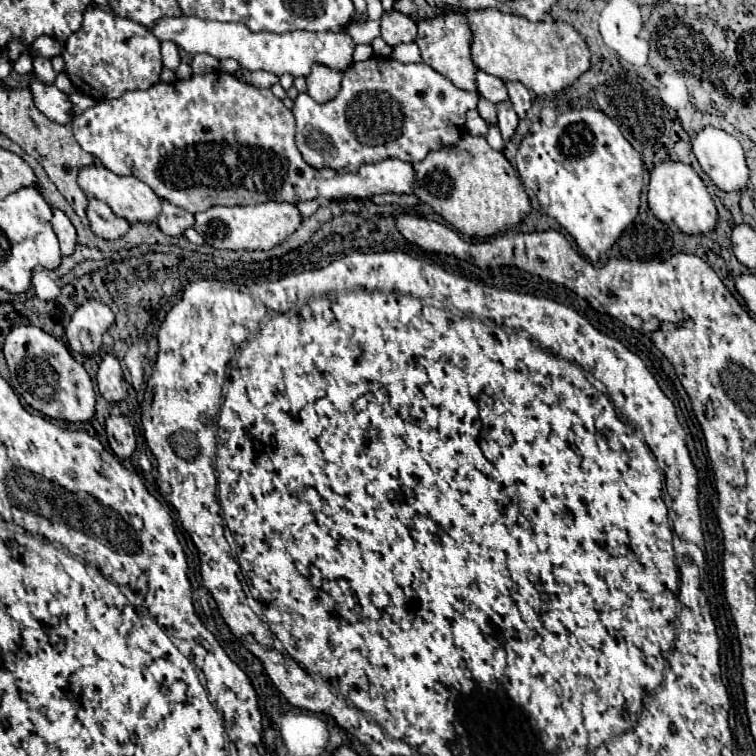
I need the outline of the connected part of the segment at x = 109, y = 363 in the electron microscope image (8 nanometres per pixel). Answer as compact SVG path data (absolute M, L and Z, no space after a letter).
M105 355L99 371L97 371L97 385L101 395L107 401L123 401L127 399L127 389L125 389L125 381L123 381L123 371L119 365L119 359L115 355Z

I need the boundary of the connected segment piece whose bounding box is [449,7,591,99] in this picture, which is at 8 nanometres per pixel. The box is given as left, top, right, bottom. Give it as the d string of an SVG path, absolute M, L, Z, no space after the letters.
M449 9L465 15L471 29L471 57L479 71L495 75L503 81L519 81L539 97L553 99L569 87L581 73L589 69L589 49L583 37L569 23L527 21L519 15L507 15L499 9Z

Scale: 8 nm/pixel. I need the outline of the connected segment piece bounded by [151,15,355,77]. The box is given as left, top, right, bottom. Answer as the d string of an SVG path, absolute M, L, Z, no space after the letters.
M165 17L151 29L159 41L175 41L189 55L209 53L217 59L233 57L247 71L269 71L277 77L289 73L293 77L307 77L313 63L325 63L333 69L345 71L353 61L353 43L347 31L341 33L311 33L311 31L289 31L289 33L269 33L249 31L243 23L221 23L201 17Z

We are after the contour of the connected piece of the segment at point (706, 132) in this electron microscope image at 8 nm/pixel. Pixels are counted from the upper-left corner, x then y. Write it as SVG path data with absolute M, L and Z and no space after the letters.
M705 127L693 137L693 153L701 169L723 191L739 191L747 187L749 169L741 143L723 129Z

